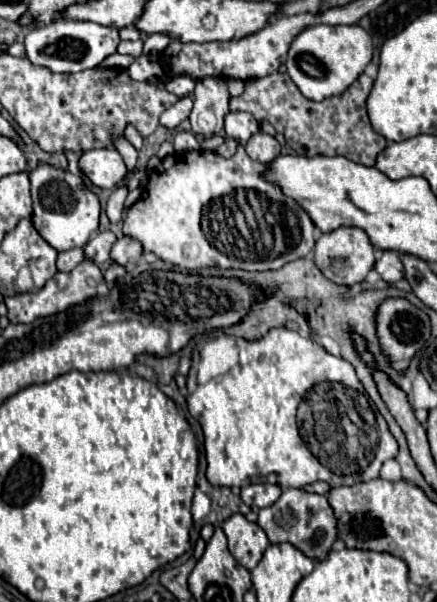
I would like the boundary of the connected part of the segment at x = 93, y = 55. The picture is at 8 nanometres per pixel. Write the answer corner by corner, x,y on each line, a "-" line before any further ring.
58,19
42,29
30,29
30,33
26,35
26,55
30,59
32,65
38,65
38,67
46,67
50,69
52,73
76,73
76,71
84,71
84,69
94,69
98,67
108,55
116,53
116,47
120,43
120,37
116,35
118,29
114,27
104,27
104,25
98,25
98,23
92,23
92,21
74,21
74,19

